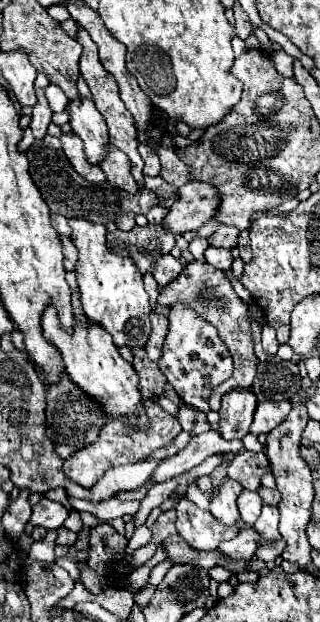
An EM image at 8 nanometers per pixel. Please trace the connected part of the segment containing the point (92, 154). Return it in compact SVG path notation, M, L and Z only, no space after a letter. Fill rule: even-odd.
M75 98L67 104L69 114L69 124L73 132L85 142L85 154L89 162L99 164L105 154L105 144L107 144L107 126L105 118L101 118L101 112L93 106L91 98Z

